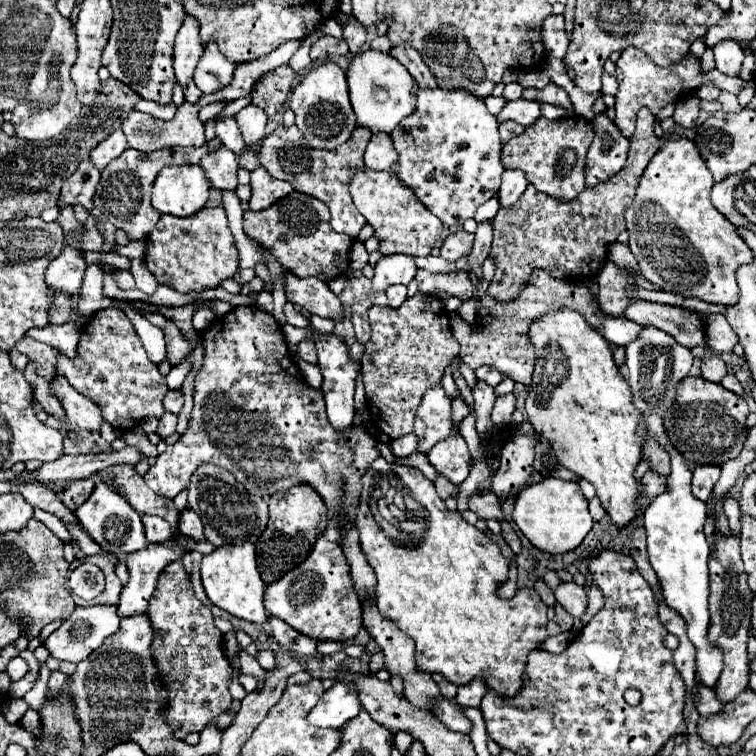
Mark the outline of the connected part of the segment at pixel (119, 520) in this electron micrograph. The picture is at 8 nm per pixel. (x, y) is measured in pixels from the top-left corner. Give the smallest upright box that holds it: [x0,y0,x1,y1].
[75,482,147,556]

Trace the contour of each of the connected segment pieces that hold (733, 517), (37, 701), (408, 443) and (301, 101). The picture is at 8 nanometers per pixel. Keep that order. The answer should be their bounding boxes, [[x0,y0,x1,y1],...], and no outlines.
[[725,498,741,534],[24,662,51,710],[391,432,419,458],[289,62,357,150]]

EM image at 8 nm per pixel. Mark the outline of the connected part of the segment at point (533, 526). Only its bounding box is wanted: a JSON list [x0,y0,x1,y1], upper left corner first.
[513,478,593,554]

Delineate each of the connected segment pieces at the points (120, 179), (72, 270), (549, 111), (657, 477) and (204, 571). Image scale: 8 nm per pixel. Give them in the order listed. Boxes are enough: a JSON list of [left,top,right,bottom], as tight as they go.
[[95,138,223,240],[45,248,85,296],[539,102,567,120],[639,470,665,498],[201,542,267,622]]

